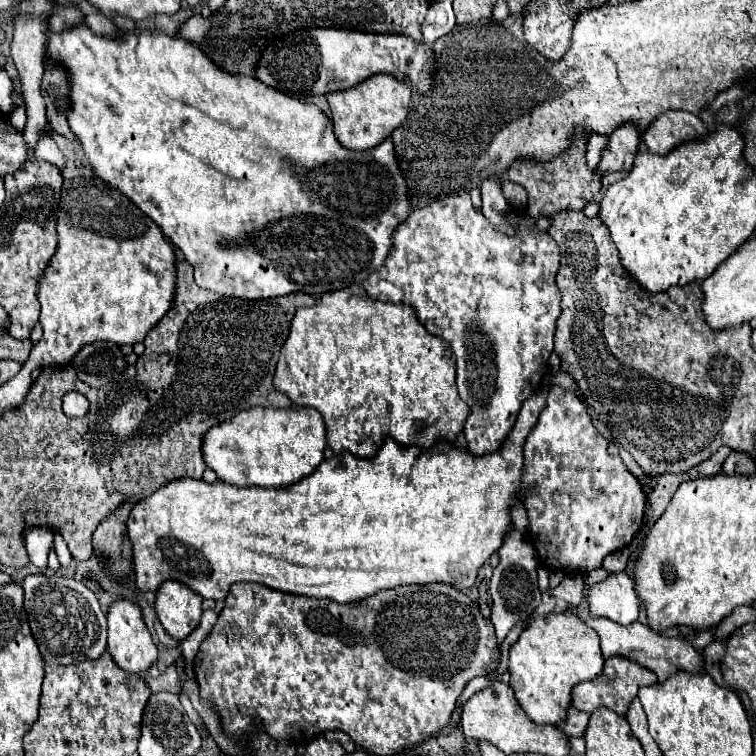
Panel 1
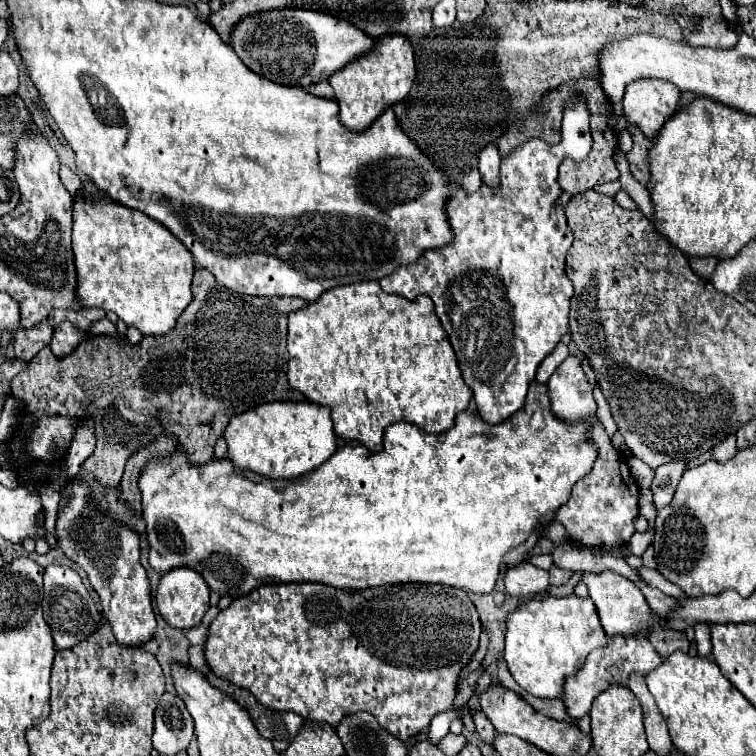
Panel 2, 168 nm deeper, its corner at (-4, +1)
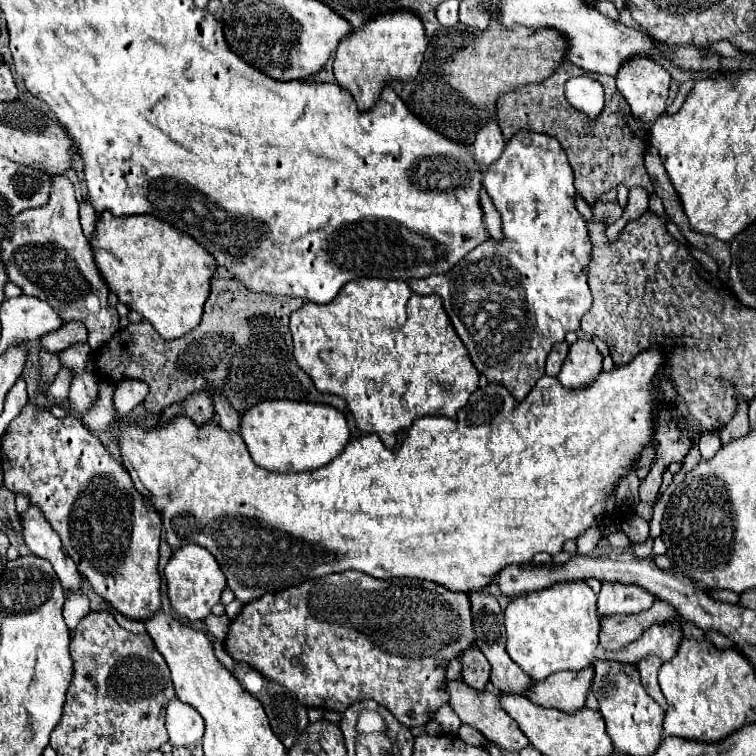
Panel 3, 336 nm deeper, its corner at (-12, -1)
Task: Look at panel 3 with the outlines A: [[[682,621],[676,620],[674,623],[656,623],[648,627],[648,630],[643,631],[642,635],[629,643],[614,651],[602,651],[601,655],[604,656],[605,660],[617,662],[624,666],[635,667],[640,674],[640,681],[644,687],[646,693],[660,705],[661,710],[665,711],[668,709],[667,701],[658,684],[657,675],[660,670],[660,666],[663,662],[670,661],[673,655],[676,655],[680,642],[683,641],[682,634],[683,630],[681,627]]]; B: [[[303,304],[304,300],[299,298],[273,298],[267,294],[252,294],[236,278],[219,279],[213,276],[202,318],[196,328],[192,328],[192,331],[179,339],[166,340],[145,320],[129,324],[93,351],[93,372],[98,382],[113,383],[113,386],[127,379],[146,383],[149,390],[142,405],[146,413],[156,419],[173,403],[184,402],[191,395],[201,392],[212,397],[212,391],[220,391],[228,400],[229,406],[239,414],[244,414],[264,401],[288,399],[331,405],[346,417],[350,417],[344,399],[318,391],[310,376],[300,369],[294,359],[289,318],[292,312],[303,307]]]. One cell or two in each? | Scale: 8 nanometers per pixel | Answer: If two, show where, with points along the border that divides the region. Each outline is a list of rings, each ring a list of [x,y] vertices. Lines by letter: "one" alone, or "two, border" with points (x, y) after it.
A: two, border (663, 661), (659, 657), (651, 656), (643, 658), (636, 665), (637, 667)
B: one

